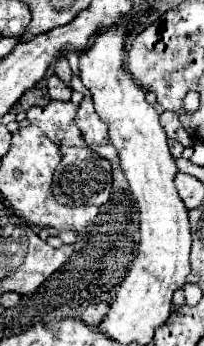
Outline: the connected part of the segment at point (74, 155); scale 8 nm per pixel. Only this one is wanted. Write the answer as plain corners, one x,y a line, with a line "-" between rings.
60,147
62,161
54,173
52,193
54,199
58,199
62,205
104,205
108,201
110,189
112,189
112,171
110,163
98,153
94,153
88,147

